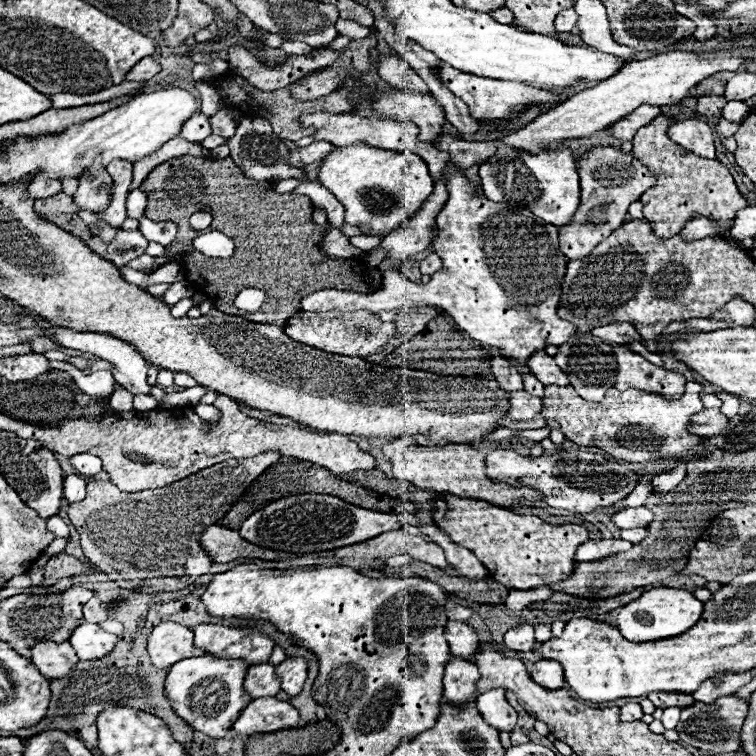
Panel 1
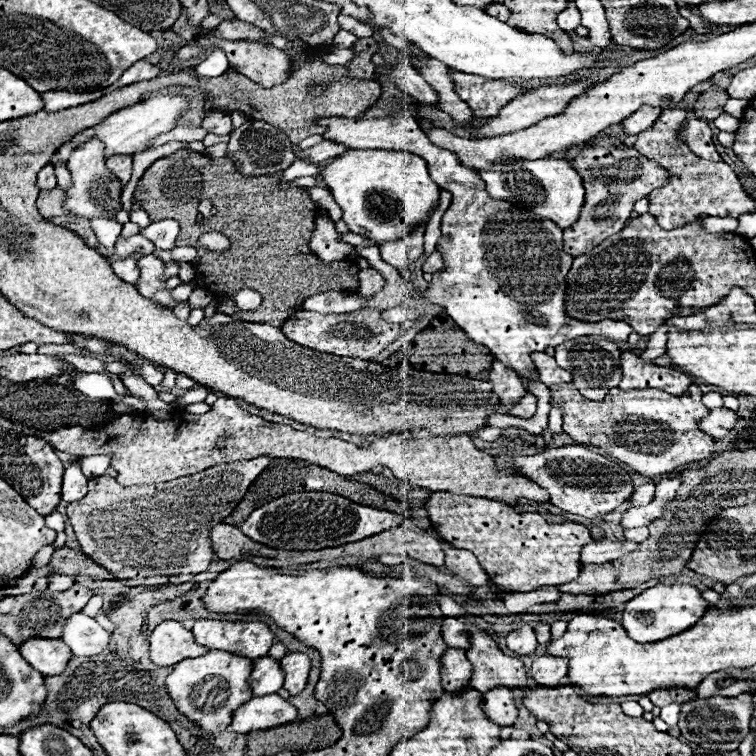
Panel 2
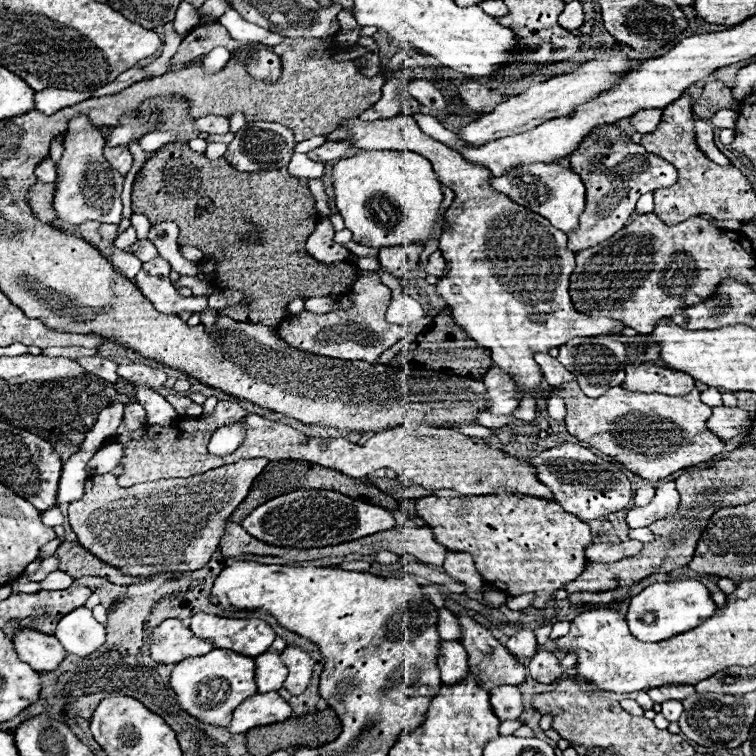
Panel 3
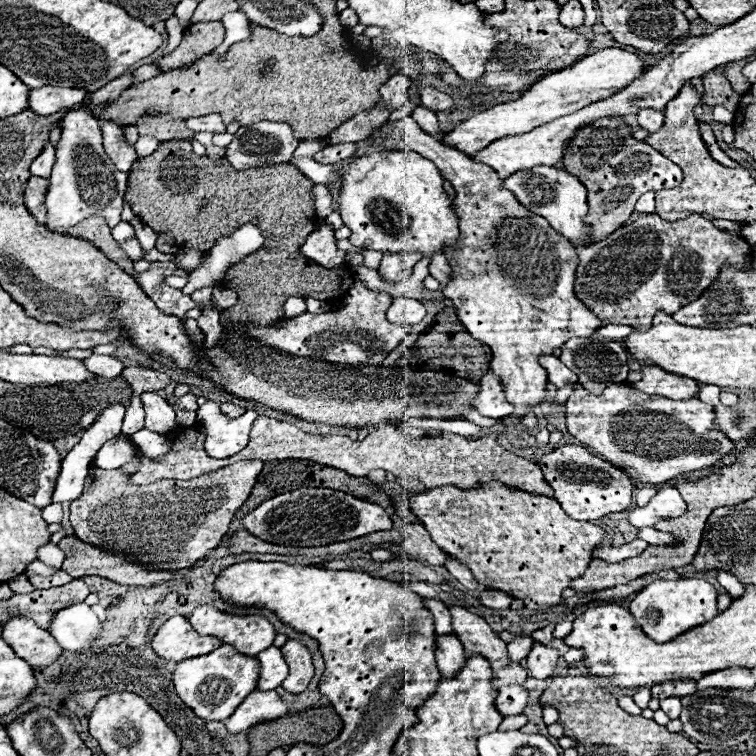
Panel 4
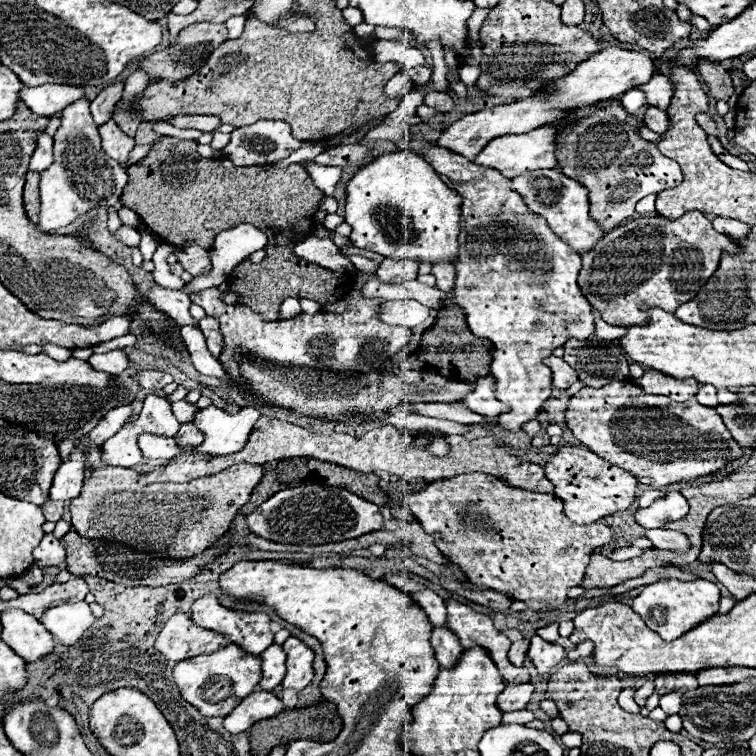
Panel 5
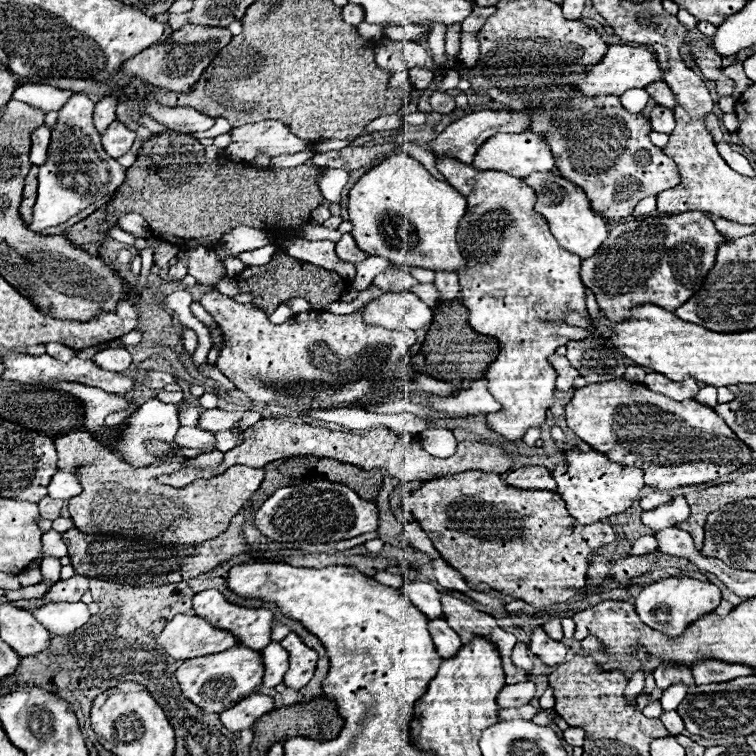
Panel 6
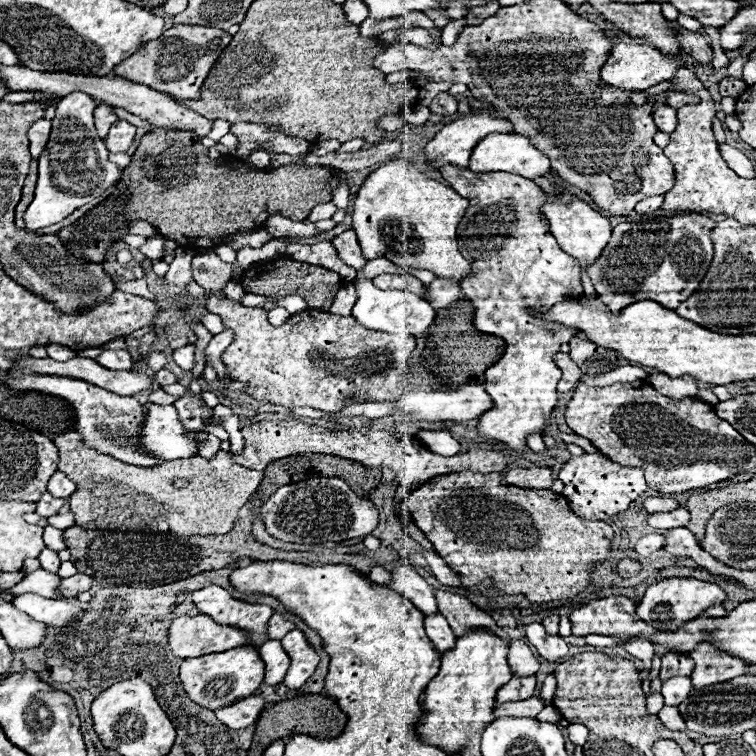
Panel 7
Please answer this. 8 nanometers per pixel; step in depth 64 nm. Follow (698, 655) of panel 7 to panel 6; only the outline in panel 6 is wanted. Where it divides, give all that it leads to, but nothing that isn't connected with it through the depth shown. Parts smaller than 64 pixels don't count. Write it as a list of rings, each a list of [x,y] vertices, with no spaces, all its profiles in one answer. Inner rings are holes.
[[[696,660],[692,666],[692,674],[694,682],[702,686],[714,682],[728,682],[740,676],[750,676],[752,668],[746,668],[744,664],[726,664],[722,660]]]

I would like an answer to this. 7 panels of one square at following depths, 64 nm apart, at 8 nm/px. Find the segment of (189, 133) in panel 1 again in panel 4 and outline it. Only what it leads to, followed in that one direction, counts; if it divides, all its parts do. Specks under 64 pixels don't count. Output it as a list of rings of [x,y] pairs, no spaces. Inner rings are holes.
[[[140,136],[138,142],[134,144],[134,150],[136,150],[138,158],[146,158],[148,154],[152,154],[158,148],[158,144],[160,144],[160,140],[156,140],[152,136]]]

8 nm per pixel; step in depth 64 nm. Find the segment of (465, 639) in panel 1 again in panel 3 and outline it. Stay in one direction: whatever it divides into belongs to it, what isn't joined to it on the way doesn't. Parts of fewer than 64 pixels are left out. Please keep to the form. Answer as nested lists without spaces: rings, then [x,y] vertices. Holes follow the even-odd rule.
[[[438,608],[438,634],[442,640],[460,640],[460,626],[458,626],[458,618],[446,610],[446,608]]]

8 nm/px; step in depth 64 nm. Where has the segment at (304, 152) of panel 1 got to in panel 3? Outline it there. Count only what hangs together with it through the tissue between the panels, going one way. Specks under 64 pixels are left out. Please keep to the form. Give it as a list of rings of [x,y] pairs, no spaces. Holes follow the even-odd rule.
[[[326,142],[322,144],[320,148],[312,150],[308,156],[316,162],[332,162],[332,160],[342,160],[342,158],[348,158],[350,156],[350,148],[352,144],[346,144],[346,142]]]

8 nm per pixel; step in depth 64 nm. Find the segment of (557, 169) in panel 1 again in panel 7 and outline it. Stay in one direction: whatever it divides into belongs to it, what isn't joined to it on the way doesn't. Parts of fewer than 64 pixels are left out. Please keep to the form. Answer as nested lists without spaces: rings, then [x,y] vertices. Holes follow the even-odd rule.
[[[538,176],[538,178],[534,178],[534,182],[536,182],[546,194],[550,194],[550,202],[544,206],[544,214],[546,214],[546,218],[550,220],[550,230],[552,230],[554,238],[558,240],[560,248],[562,248],[566,254],[574,256],[574,258],[580,262],[580,266],[582,266],[582,286],[584,286],[584,292],[586,292],[588,296],[592,296],[594,290],[592,290],[592,282],[590,282],[590,278],[588,278],[586,268],[600,258],[602,250],[606,248],[606,244],[608,244],[608,240],[610,240],[612,226],[610,226],[608,216],[602,216],[602,214],[600,214],[598,210],[594,210],[590,204],[586,204],[586,202],[582,202],[582,200],[578,200],[578,198],[572,198],[568,192],[554,190],[554,186],[562,186],[562,184],[564,184],[558,176]]]

